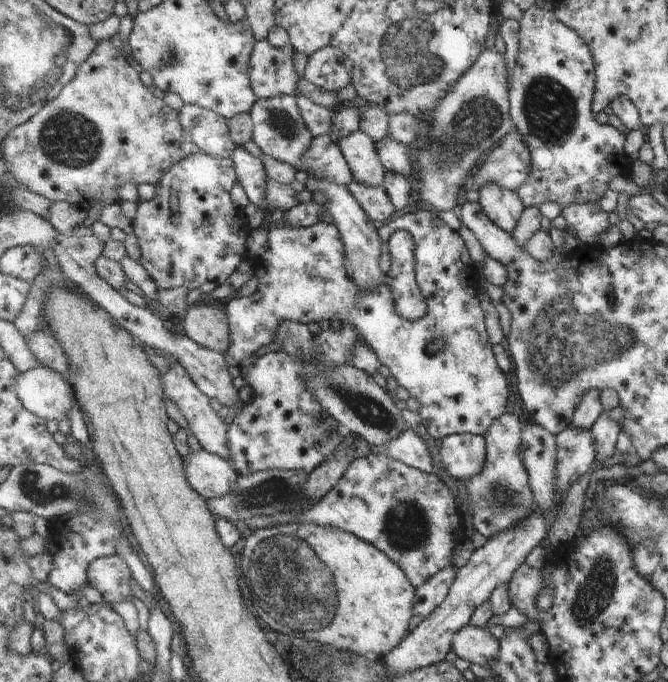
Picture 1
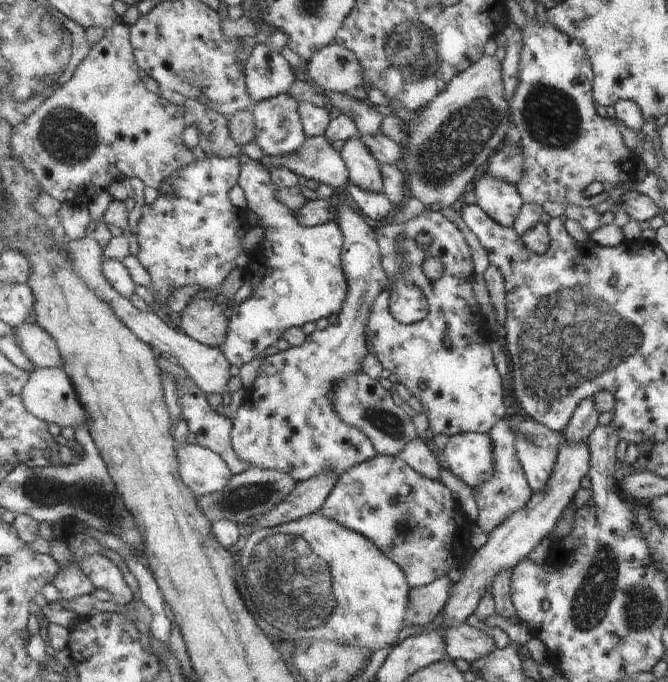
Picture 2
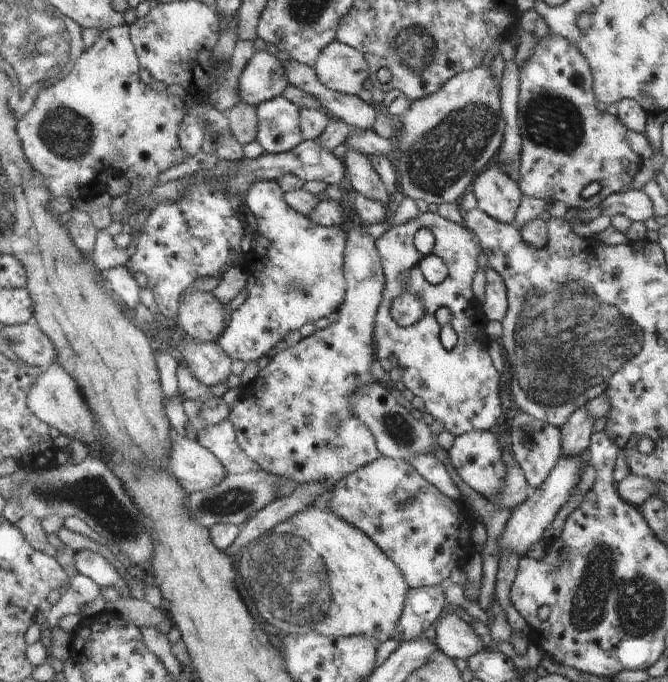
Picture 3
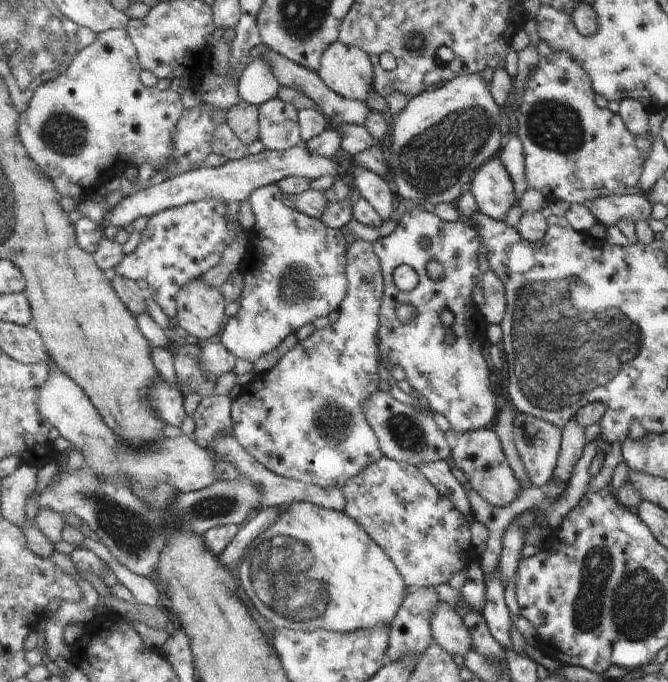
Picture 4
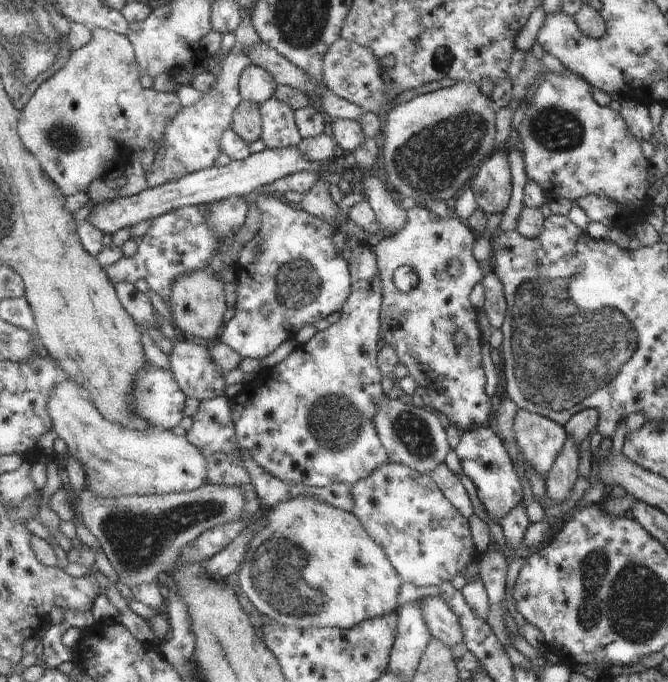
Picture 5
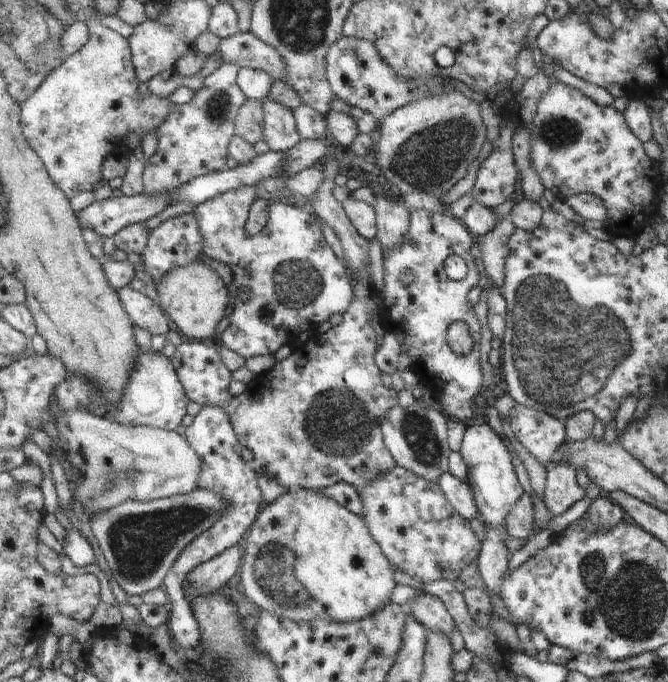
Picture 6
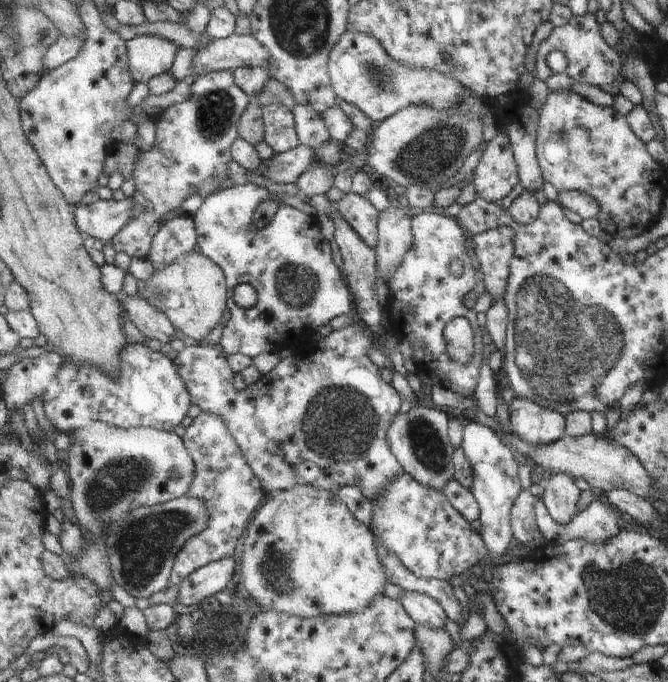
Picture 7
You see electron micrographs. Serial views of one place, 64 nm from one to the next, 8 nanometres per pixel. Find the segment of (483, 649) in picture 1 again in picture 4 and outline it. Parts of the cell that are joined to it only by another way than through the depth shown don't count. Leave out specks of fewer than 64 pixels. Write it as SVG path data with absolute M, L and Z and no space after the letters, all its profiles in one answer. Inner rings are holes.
M441 602L431 614L434 642L444 647L449 654L459 654L465 658L473 649L473 638L461 615L446 602Z

